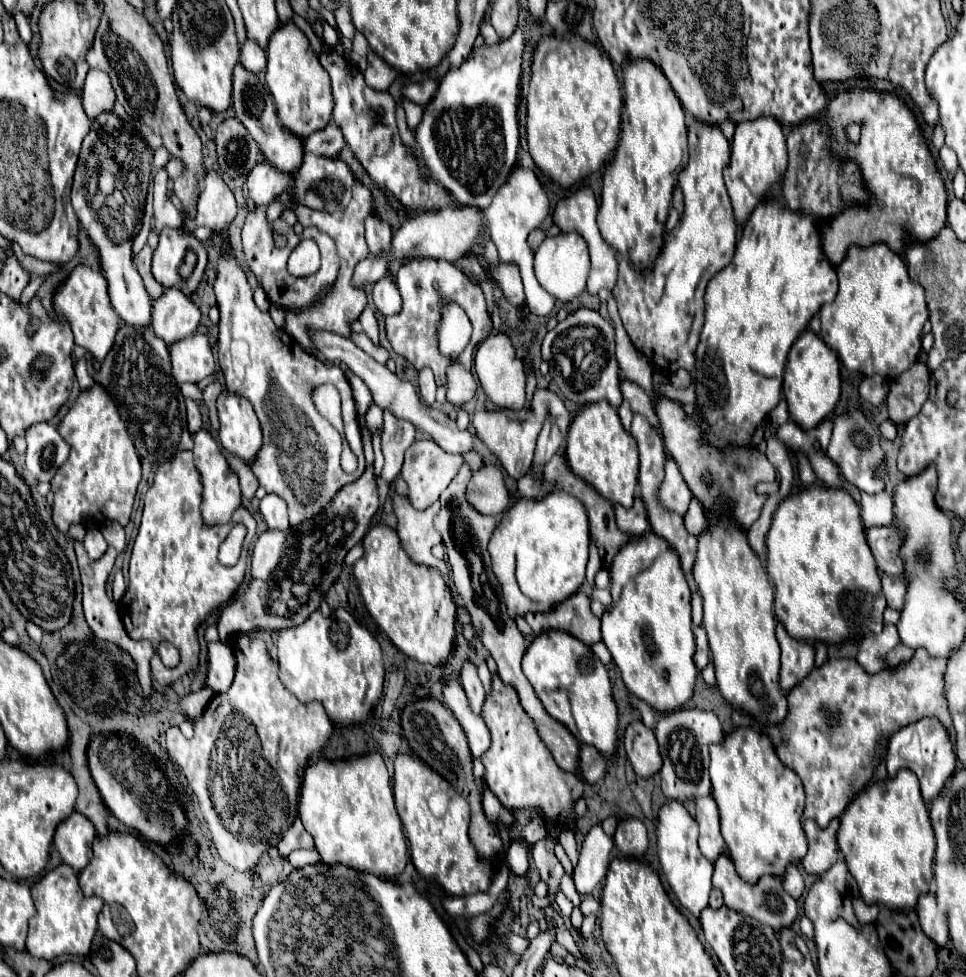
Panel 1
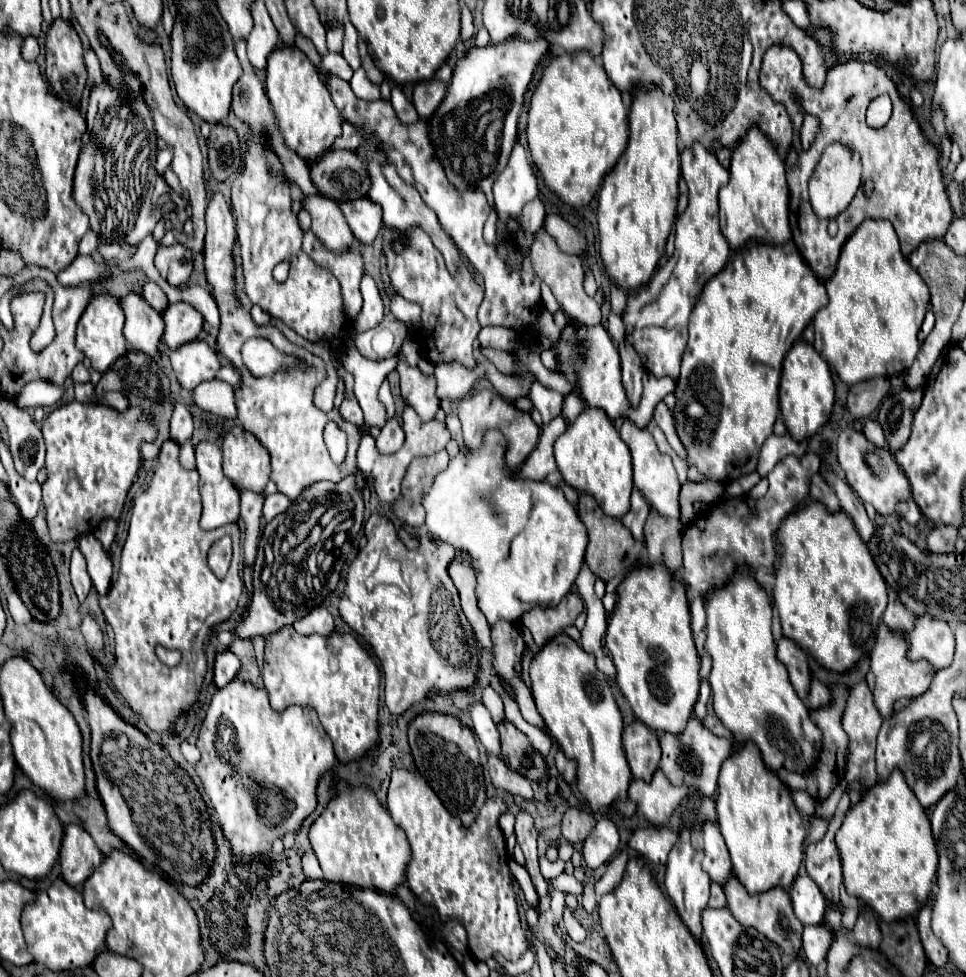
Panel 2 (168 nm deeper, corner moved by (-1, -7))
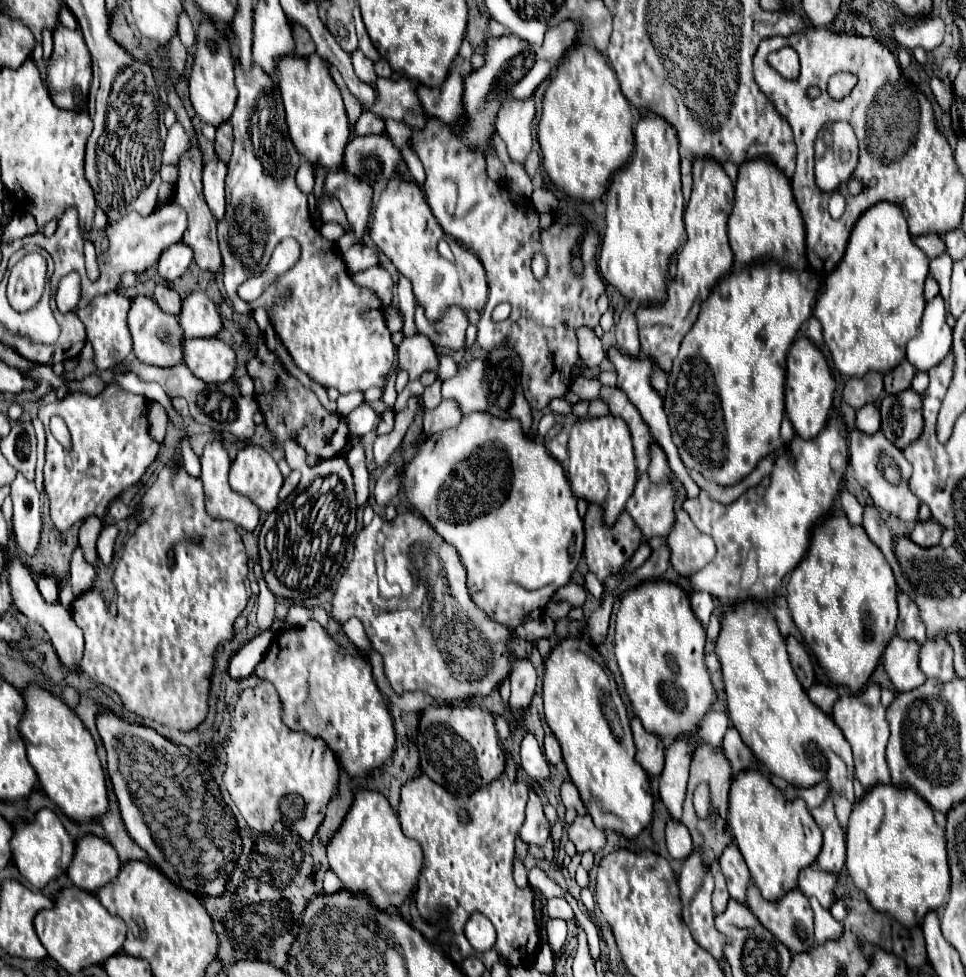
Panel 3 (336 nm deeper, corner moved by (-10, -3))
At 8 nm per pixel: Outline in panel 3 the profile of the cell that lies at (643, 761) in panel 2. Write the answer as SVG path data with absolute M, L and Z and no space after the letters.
M638 717L632 719L632 733L634 733L634 743L636 743L636 759L638 763L646 769L650 777L660 777L662 767L664 767L664 745L660 737L654 733L648 733Z

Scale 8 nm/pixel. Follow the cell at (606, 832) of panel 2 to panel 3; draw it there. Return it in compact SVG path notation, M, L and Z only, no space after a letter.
M588 815L576 817L570 825L566 825L566 831L568 831L568 839L576 845L578 853L584 853L584 851L596 853L606 845L604 831L598 829Z

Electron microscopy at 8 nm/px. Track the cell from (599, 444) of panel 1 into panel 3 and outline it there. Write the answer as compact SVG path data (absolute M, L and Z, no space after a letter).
M614 415L586 417L576 421L568 443L568 481L576 497L584 497L588 503L602 507L604 525L614 525L622 513L636 483L636 463L632 449L632 435L628 425Z

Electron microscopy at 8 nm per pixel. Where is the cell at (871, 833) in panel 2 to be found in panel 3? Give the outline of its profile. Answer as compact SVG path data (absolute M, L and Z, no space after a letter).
M894 785L872 787L856 805L846 829L846 869L854 887L866 895L876 911L888 913L904 927L914 927L928 911L946 903L950 889L950 869L944 829L934 821L934 813L914 789L894 789Z

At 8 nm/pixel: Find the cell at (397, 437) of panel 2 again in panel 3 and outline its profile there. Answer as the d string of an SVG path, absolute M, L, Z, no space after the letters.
M386 409L384 413L380 413L380 423L378 423L378 427L376 427L376 433L378 433L378 435L390 433L392 425L394 425L394 413L392 413L392 409Z

